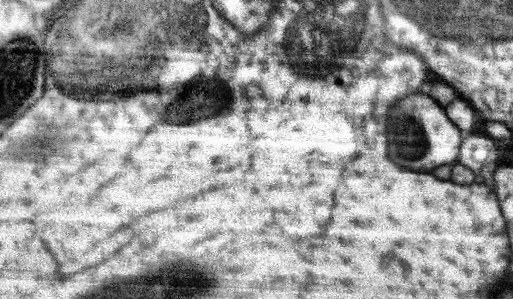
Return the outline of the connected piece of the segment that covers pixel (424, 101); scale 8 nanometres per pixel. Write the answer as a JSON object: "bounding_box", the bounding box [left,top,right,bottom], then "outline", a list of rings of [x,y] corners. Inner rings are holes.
{"bounding_box":[390,92,462,172],"outline":[[[420,92],[404,96],[398,104],[390,108],[390,160],[402,164],[406,168],[414,168],[414,172],[430,172],[442,164],[454,164],[458,158],[458,150],[462,144],[460,129],[449,119],[448,113],[438,101]]]}

